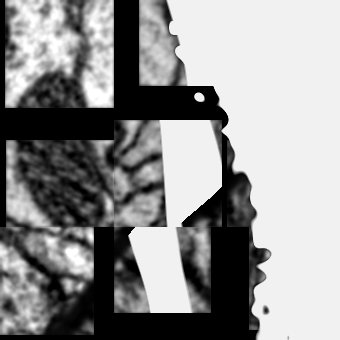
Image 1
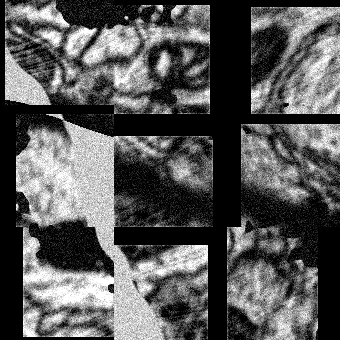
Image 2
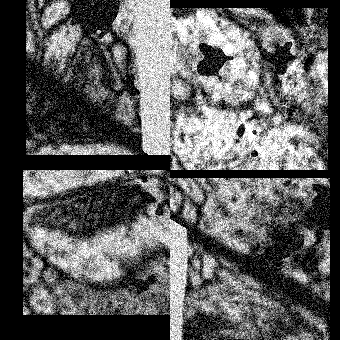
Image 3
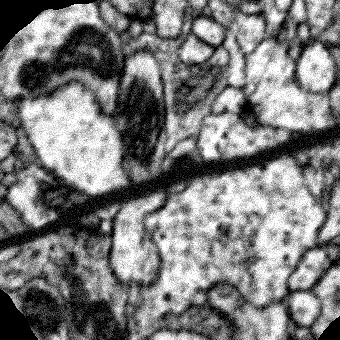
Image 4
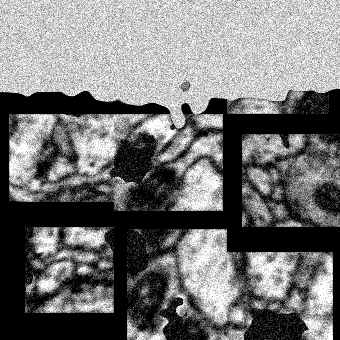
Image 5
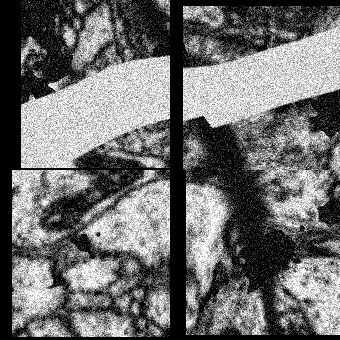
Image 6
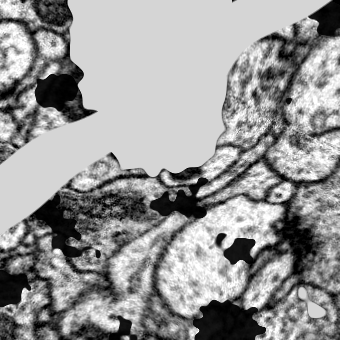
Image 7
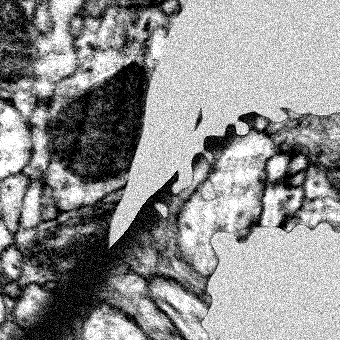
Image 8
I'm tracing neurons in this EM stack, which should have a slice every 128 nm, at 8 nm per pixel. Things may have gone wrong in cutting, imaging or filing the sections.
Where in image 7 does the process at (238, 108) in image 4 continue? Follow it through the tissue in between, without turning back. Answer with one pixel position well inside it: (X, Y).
(0, 125)

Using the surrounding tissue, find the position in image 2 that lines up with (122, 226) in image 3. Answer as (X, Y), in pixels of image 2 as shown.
(151, 253)

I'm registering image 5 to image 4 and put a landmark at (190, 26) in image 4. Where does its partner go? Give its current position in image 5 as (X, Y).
(53, 254)

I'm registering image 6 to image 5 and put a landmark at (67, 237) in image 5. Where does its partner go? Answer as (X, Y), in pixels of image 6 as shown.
(100, 3)

